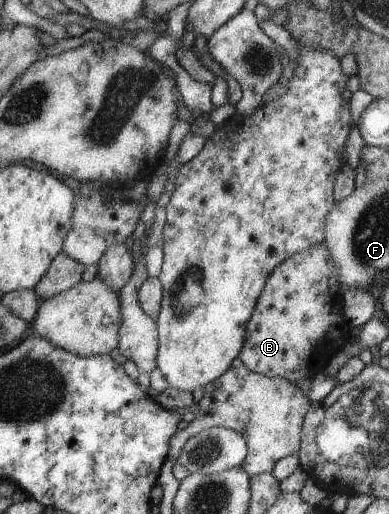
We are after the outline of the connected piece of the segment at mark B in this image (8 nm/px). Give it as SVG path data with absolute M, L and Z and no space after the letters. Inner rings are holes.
M324 241L294 253L272 269L267 277L253 313L247 322L243 347L238 358L250 371L267 377L280 377L296 383L303 377L314 378L324 371L329 358L351 337L352 328L342 314L342 293L345 287L339 279L335 264Z

